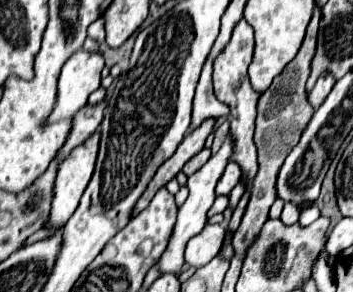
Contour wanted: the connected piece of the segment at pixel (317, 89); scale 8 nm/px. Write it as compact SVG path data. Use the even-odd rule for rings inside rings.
M321 75L321 77L319 77L319 81L315 83L313 91L309 93L309 103L311 103L313 109L317 109L317 107L327 99L329 91L333 89L333 85L335 85L335 79L333 79L331 75Z

